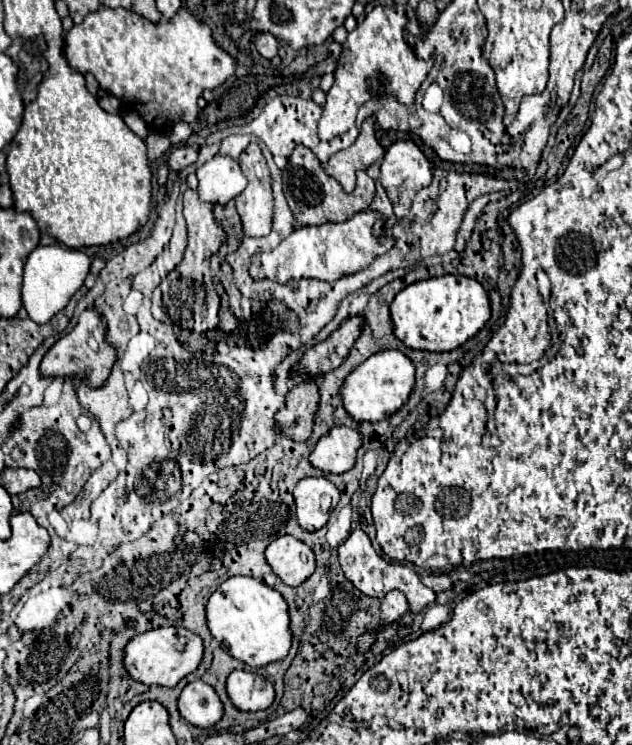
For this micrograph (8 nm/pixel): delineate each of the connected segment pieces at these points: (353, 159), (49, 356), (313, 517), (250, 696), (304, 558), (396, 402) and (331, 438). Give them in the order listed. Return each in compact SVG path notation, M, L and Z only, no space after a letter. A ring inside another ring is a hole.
M369 116L363 120L357 140L345 148L335 152L329 162L325 164L325 172L333 176L345 192L351 192L355 188L355 172L367 170L367 166L379 158L383 158L383 148L377 142L375 136L375 116Z
M87 308L79 316L77 326L69 334L65 334L61 340L57 340L53 344L53 348L43 356L41 366L39 366L41 376L45 376L45 378L83 376L83 378L87 378L91 388L103 386L105 378L109 378L111 368L113 368L113 364L117 360L117 350L115 350L115 346L111 346L107 342L105 336L107 336L107 330L103 326L103 320L101 320L99 312L95 312L93 308Z
M303 478L293 490L293 500L299 526L307 532L315 532L327 524L333 508L339 504L339 490L327 478Z
M233 670L227 678L227 696L237 710L257 712L273 704L275 690L273 684L263 676L245 670Z
M293 536L275 538L265 548L265 560L287 586L303 584L315 570L315 554Z
M383 350L367 358L341 384L341 402L355 422L379 422L395 414L409 398L415 384L415 366L399 350Z
M335 426L325 436L321 436L311 450L311 466L327 474L343 474L351 470L357 458L357 450L361 446L361 438L361 432L353 428Z

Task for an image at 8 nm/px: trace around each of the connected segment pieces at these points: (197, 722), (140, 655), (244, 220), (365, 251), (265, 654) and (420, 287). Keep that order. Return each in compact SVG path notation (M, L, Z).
M203 680L189 682L177 702L179 714L197 728L211 728L223 718L223 704L215 690Z
M157 628L131 638L125 646L123 666L127 674L143 684L173 688L181 678L191 674L203 658L203 642L197 634L185 628Z
M249 144L241 152L239 166L247 178L247 188L235 198L243 232L255 238L267 236L273 218L271 174L257 144Z
M363 210L341 224L327 222L321 226L301 226L293 230L277 248L255 254L251 258L249 274L253 280L269 278L277 280L279 284L285 284L289 280L299 280L299 278L317 278L331 282L341 278L343 274L359 272L367 268L377 256L385 254L391 248L389 240L379 240L371 232L377 218L379 218L377 212Z
M233 576L215 590L207 602L207 626L211 636L237 660L249 666L267 666L283 660L291 648L289 608L283 596L249 576Z
M439 276L415 282L401 290L391 306L393 334L407 348L427 352L449 352L467 342L489 320L491 306L485 288L467 276Z

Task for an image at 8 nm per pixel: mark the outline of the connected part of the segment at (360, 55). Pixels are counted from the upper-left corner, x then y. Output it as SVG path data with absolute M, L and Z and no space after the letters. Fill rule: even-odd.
M375 6L365 20L349 32L343 42L343 50L335 70L335 82L327 92L327 104L319 120L319 138L331 140L337 134L347 132L355 124L355 116L361 104L371 98L395 94L399 102L413 104L415 92L433 68L433 60L419 60L403 38L407 18L403 12L389 6Z

